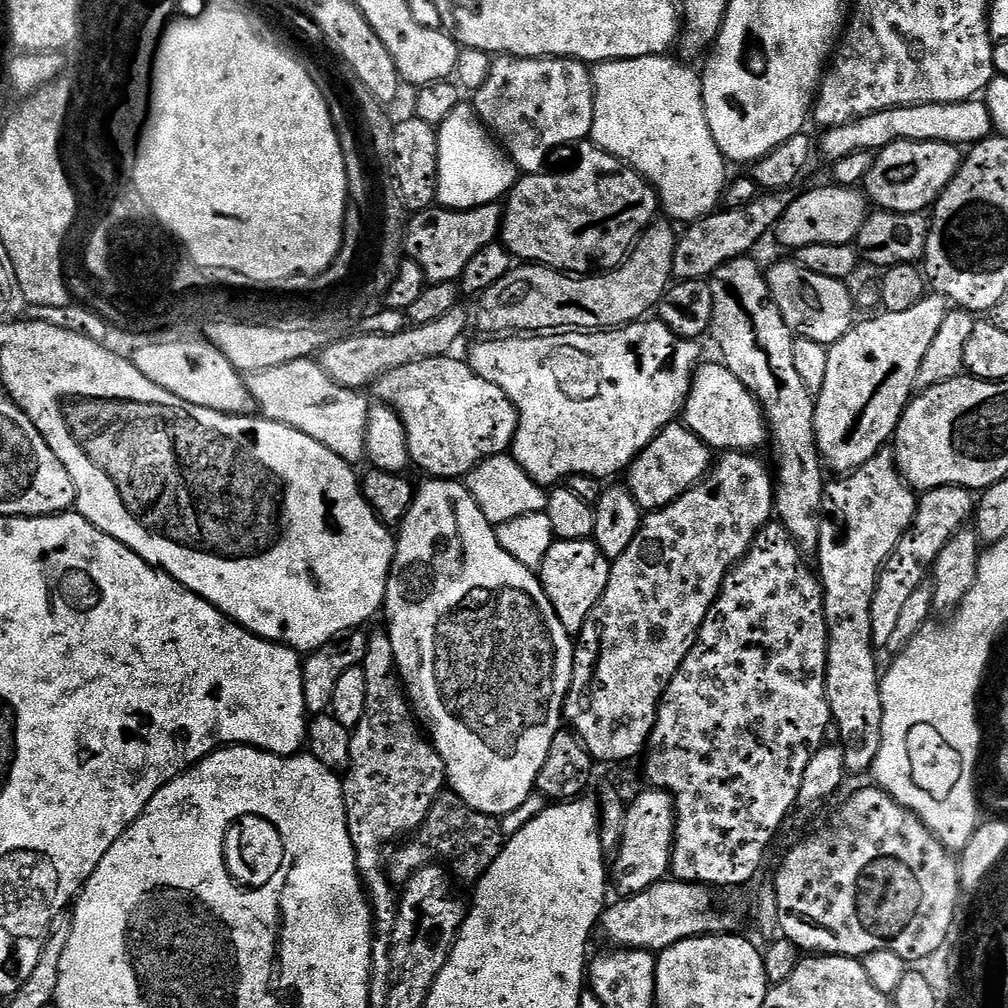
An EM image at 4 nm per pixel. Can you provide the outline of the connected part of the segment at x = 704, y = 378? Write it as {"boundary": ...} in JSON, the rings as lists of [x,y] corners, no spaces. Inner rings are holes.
{"boundary":[[[704,362],[697,367],[696,375],[692,378],[692,388],[682,409],[682,423],[713,450],[721,453],[755,453],[755,448],[760,448],[763,444],[765,447],[769,439],[764,413],[746,386],[742,386],[742,382],[738,382],[738,378],[734,378],[734,374],[730,374],[723,363],[715,363]]]}

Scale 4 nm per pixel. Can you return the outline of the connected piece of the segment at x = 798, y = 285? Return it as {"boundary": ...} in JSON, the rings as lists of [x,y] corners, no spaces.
{"boundary":[[[795,262],[776,264],[772,269],[769,267],[766,279],[786,326],[797,337],[831,346],[851,330],[854,323],[852,296],[848,293],[849,285],[845,281],[814,274]]]}

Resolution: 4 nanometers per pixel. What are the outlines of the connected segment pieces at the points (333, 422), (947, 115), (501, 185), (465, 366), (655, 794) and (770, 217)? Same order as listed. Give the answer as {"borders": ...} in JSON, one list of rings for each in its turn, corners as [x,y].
{"borders":[[[[315,359],[286,362],[286,366],[257,372],[247,377],[246,383],[255,407],[261,408],[264,411],[261,413],[267,419],[278,420],[281,424],[314,438],[314,442],[320,442],[322,446],[326,446],[326,450],[330,450],[350,465],[359,465],[359,460],[365,459],[364,427],[368,424],[370,404],[360,397],[363,395],[357,389],[344,388],[338,382],[334,382],[334,378],[330,378],[330,374],[326,374],[326,370]]],[[[980,98],[963,100],[957,104],[904,104],[898,108],[891,108],[890,110],[863,116],[846,126],[827,129],[823,133],[824,137],[819,137],[818,148],[827,159],[829,156],[829,161],[835,162],[846,158],[850,154],[858,154],[859,152],[875,154],[880,149],[890,146],[899,140],[933,140],[934,142],[942,142],[943,144],[971,146],[980,143],[981,140],[988,139],[989,136],[993,135],[993,132],[994,127],[992,125],[990,110],[988,109],[988,105]]],[[[462,102],[438,126],[442,141],[439,154],[439,180],[436,198],[441,208],[467,210],[503,201],[518,179],[516,164],[508,157],[499,140],[481,124],[471,103]]],[[[449,354],[442,358],[426,358],[410,366],[400,366],[380,377],[374,385],[374,391],[381,405],[390,407],[408,436],[408,458],[413,465],[417,464],[429,477],[442,480],[467,477],[484,460],[503,456],[511,449],[512,439],[516,436],[518,418],[516,407],[494,386],[486,382],[472,369],[472,365],[463,359],[455,360]]],[[[647,790],[640,792],[627,805],[628,813],[622,830],[620,846],[616,849],[614,859],[610,864],[610,880],[616,883],[621,897],[627,898],[646,890],[650,886],[659,884],[661,880],[669,875],[672,862],[672,836],[676,832],[676,810],[671,796],[659,790]]],[[[761,194],[742,208],[724,210],[719,214],[706,216],[695,224],[687,225],[685,232],[688,233],[685,236],[683,233],[676,245],[673,277],[677,281],[711,278],[726,262],[736,260],[740,256],[748,256],[751,248],[779,224],[789,205],[789,201],[783,200],[784,198],[780,194]]]]}

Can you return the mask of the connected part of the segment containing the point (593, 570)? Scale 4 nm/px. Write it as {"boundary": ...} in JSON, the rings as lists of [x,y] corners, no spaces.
{"boundary":[[[593,539],[556,540],[550,550],[546,550],[546,558],[542,558],[538,569],[540,585],[544,588],[552,615],[565,632],[579,634],[584,631],[584,623],[602,598],[611,573],[611,563],[604,557],[602,550],[598,550]]]}

